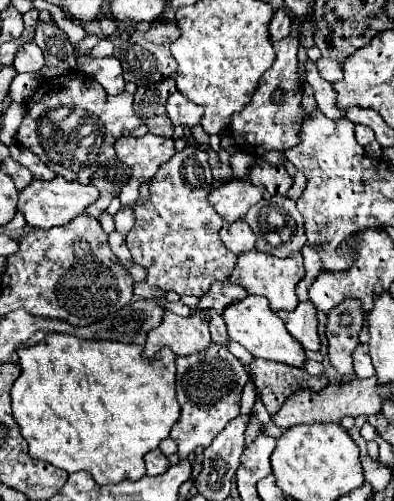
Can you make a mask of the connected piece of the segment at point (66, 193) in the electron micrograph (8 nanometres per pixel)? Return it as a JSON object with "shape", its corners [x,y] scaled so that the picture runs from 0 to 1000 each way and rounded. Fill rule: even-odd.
{"shape":[[[137,353],[132,361],[81,361],[46,393],[46,421],[61,429],[71,453],[127,457],[142,449],[168,449],[193,429],[208,429],[213,417],[239,405],[249,393],[249,377],[234,369],[203,369],[188,361],[168,361],[162,353]]]}

